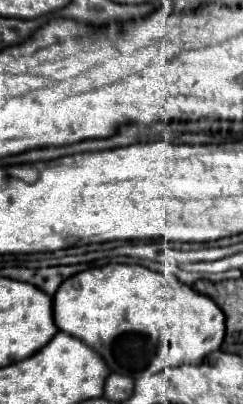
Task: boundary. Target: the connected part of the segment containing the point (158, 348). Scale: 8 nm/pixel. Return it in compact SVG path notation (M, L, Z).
M107 264L107 266L101 266L101 268L91 268L91 270L85 270L85 272L79 272L71 278L67 278L63 282L63 286L59 286L57 294L53 296L53 318L55 318L55 324L61 332L67 332L75 338L79 338L81 342L85 342L87 346L91 346L105 362L107 366L111 368L111 372L117 372L117 374L123 374L123 376L131 376L131 378L141 378L141 376L151 376L151 374L157 374L159 370L163 368L169 368L169 366L183 366L183 364L193 364L193 366L199 366L207 354L219 350L221 342L223 342L223 336L225 336L225 316L223 312L219 310L219 306L195 292L191 286L179 282L173 274L161 274L161 272L155 272L155 270L147 270L143 266L137 266L137 264Z

